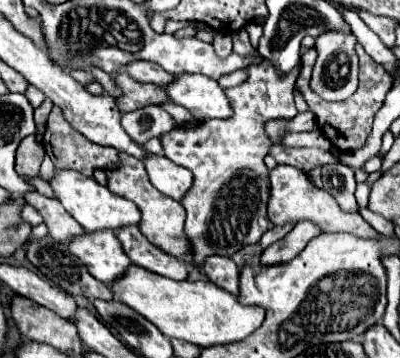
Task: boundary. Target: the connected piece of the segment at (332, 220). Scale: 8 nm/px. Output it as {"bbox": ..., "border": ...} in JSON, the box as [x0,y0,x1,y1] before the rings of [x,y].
{"bbox":[268,165,379,237],"border":[[[277,165],[269,172],[270,199],[268,201],[268,218],[273,225],[283,225],[283,223],[299,223],[299,221],[313,221],[317,223],[325,233],[353,233],[357,237],[377,237],[379,233],[369,227],[367,221],[359,213],[345,213],[337,207],[337,201],[327,193],[315,187],[307,175],[295,167],[289,165]]]}

